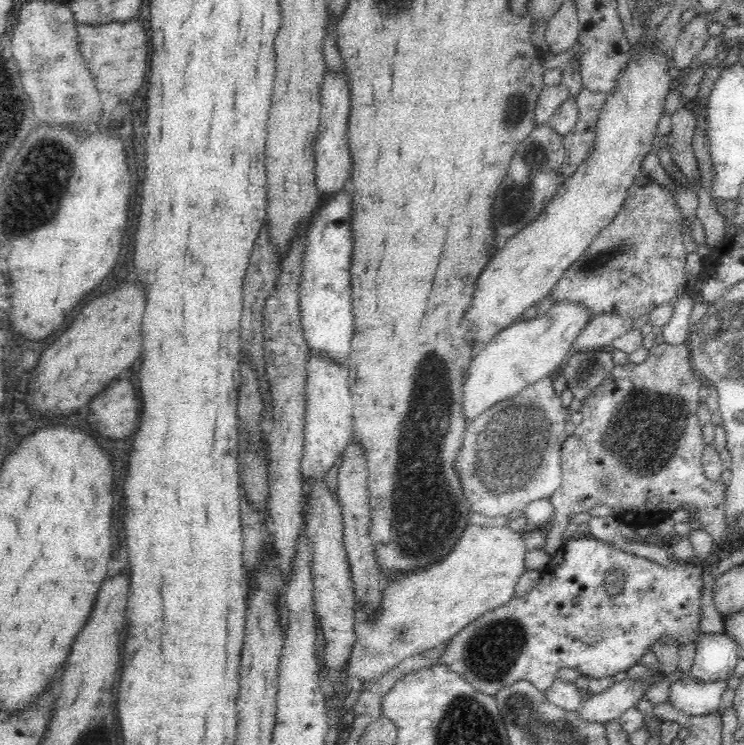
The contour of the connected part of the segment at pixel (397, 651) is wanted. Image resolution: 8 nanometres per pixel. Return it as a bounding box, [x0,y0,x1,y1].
[344,522,528,694]

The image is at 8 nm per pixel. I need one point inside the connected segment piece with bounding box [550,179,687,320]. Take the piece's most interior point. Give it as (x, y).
(637, 263)

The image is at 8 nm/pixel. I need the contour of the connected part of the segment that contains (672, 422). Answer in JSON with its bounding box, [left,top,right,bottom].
[544,343,728,556]

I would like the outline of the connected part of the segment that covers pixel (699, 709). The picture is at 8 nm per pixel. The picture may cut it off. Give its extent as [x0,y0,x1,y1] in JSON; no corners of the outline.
[668,674,728,715]

